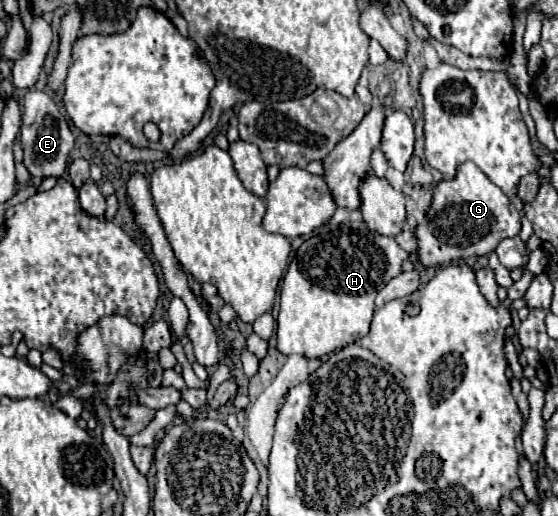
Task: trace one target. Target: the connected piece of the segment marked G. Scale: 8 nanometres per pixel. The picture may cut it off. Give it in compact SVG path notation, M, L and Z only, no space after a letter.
M474 163L458 167L454 179L444 179L434 187L434 201L428 217L416 227L418 261L422 265L444 265L472 255L480 257L496 249L506 237L520 233L520 213L512 201Z

